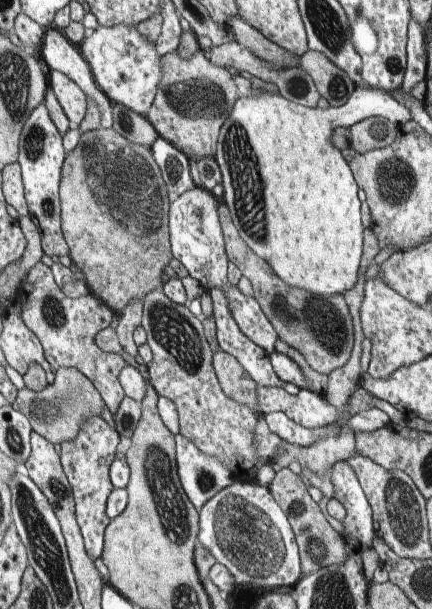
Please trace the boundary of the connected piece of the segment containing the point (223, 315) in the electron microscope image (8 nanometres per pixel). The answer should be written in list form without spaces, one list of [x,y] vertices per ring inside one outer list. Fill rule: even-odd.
[[[216,287],[209,290],[211,299],[213,300],[213,319],[217,326],[217,343],[222,351],[228,354],[234,355],[234,358],[238,359],[238,362],[249,372],[250,376],[254,378],[257,385],[261,387],[282,387],[286,389],[291,395],[295,395],[301,392],[301,390],[293,384],[284,382],[274,370],[271,358],[268,358],[268,354],[264,352],[261,346],[258,346],[252,339],[248,338],[238,326],[238,322],[235,321],[233,310],[231,310],[229,298],[224,289]]]

